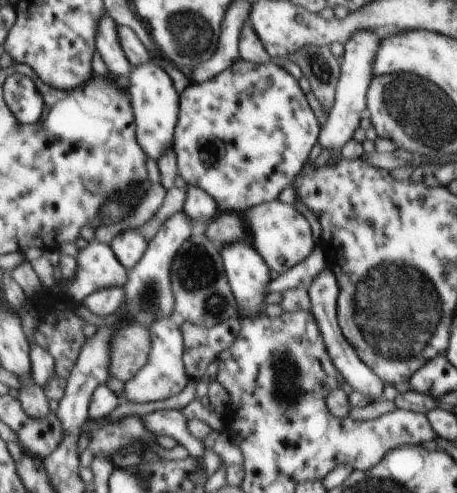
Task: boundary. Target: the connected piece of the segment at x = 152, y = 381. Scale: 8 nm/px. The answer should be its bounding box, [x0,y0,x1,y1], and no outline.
[124,318,189,402]

